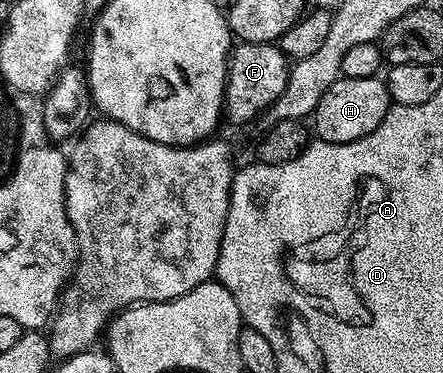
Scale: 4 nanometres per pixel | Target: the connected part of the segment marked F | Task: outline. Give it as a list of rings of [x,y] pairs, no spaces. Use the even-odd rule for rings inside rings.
[[[241,42],[234,45],[229,56],[229,75],[225,81],[224,117],[237,126],[245,126],[252,118],[260,119],[287,88],[290,59],[272,42]]]

